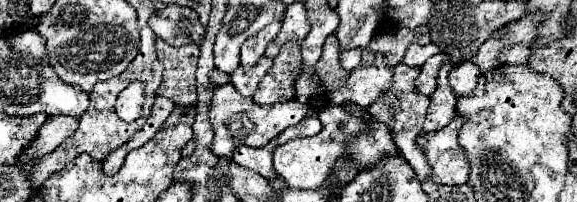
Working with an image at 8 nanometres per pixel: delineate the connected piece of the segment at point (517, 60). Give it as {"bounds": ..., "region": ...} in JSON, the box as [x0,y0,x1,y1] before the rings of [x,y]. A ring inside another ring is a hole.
{"bounds":[501,44,529,65],"region":[[[515,44],[513,48],[503,48],[501,50],[503,53],[503,58],[507,65],[512,64],[527,64],[527,60],[529,60],[529,48],[527,46],[523,46],[523,44]]]}

